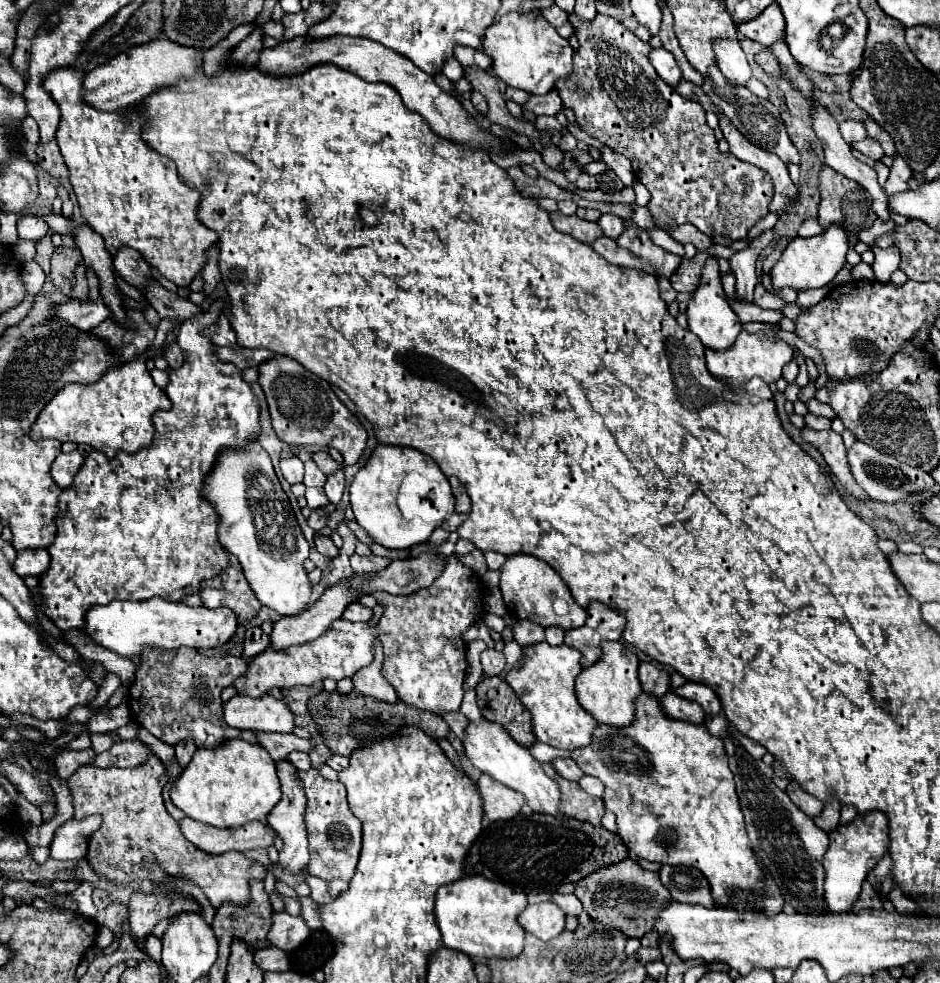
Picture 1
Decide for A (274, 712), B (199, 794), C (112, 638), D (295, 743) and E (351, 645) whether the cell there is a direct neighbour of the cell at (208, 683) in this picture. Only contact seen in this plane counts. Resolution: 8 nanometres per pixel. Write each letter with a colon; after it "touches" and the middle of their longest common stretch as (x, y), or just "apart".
A: touches (229, 725)
B: touches (229, 739)
C: touches (167, 649)
D: touches (256, 736)
E: touches (242, 674)

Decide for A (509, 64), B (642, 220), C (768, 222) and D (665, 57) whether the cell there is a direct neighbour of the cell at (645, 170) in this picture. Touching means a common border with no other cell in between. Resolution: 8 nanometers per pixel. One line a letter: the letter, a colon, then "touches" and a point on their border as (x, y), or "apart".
A: touches (571, 73)
B: touches (651, 216)
C: touches (755, 223)
D: touches (657, 73)

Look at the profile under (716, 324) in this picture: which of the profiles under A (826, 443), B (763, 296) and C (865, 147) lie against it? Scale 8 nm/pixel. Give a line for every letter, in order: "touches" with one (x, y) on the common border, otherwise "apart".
A: apart
B: apart
C: apart

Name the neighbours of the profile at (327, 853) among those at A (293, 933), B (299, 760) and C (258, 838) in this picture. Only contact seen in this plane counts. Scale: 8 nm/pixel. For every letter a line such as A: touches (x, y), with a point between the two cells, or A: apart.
A: apart
B: touches (303, 770)
C: apart

